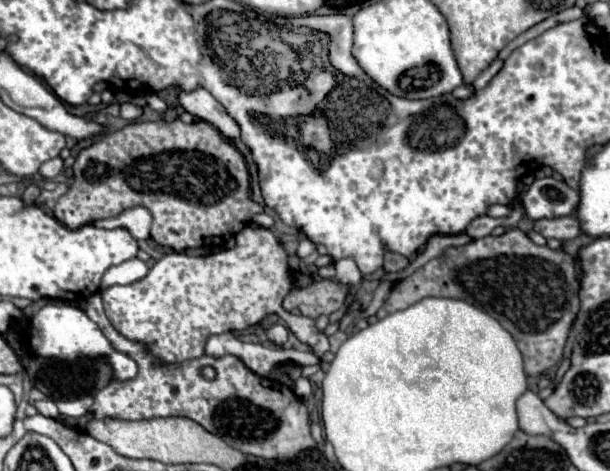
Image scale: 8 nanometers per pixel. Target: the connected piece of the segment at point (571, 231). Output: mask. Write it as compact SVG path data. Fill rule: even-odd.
M572 216L538 220L538 222L534 222L534 230L538 234L542 234L544 238L556 238L556 240L570 240L570 238L576 238L580 234L578 220Z

